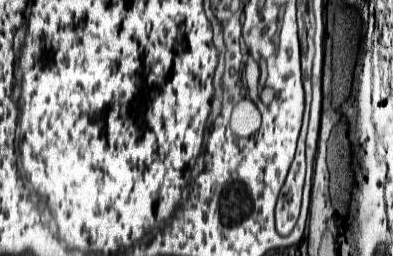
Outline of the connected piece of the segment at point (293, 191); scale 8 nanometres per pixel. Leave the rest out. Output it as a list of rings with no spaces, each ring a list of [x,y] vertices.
[[[305,88],[305,110],[303,123],[295,157],[285,180],[285,185],[281,189],[279,201],[275,207],[275,227],[279,235],[289,235],[295,227],[302,202],[302,192],[305,182],[305,149],[306,135],[308,129],[310,104],[312,99],[312,89]]]

